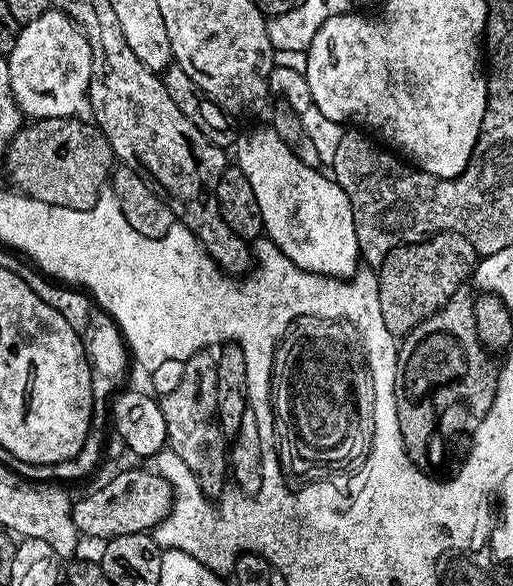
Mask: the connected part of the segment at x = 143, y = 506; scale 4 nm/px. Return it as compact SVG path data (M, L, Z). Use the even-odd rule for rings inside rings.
M128 468L105 488L96 488L89 496L77 499L72 506L72 521L81 537L93 536L107 542L122 534L151 533L172 511L172 487L154 471Z

